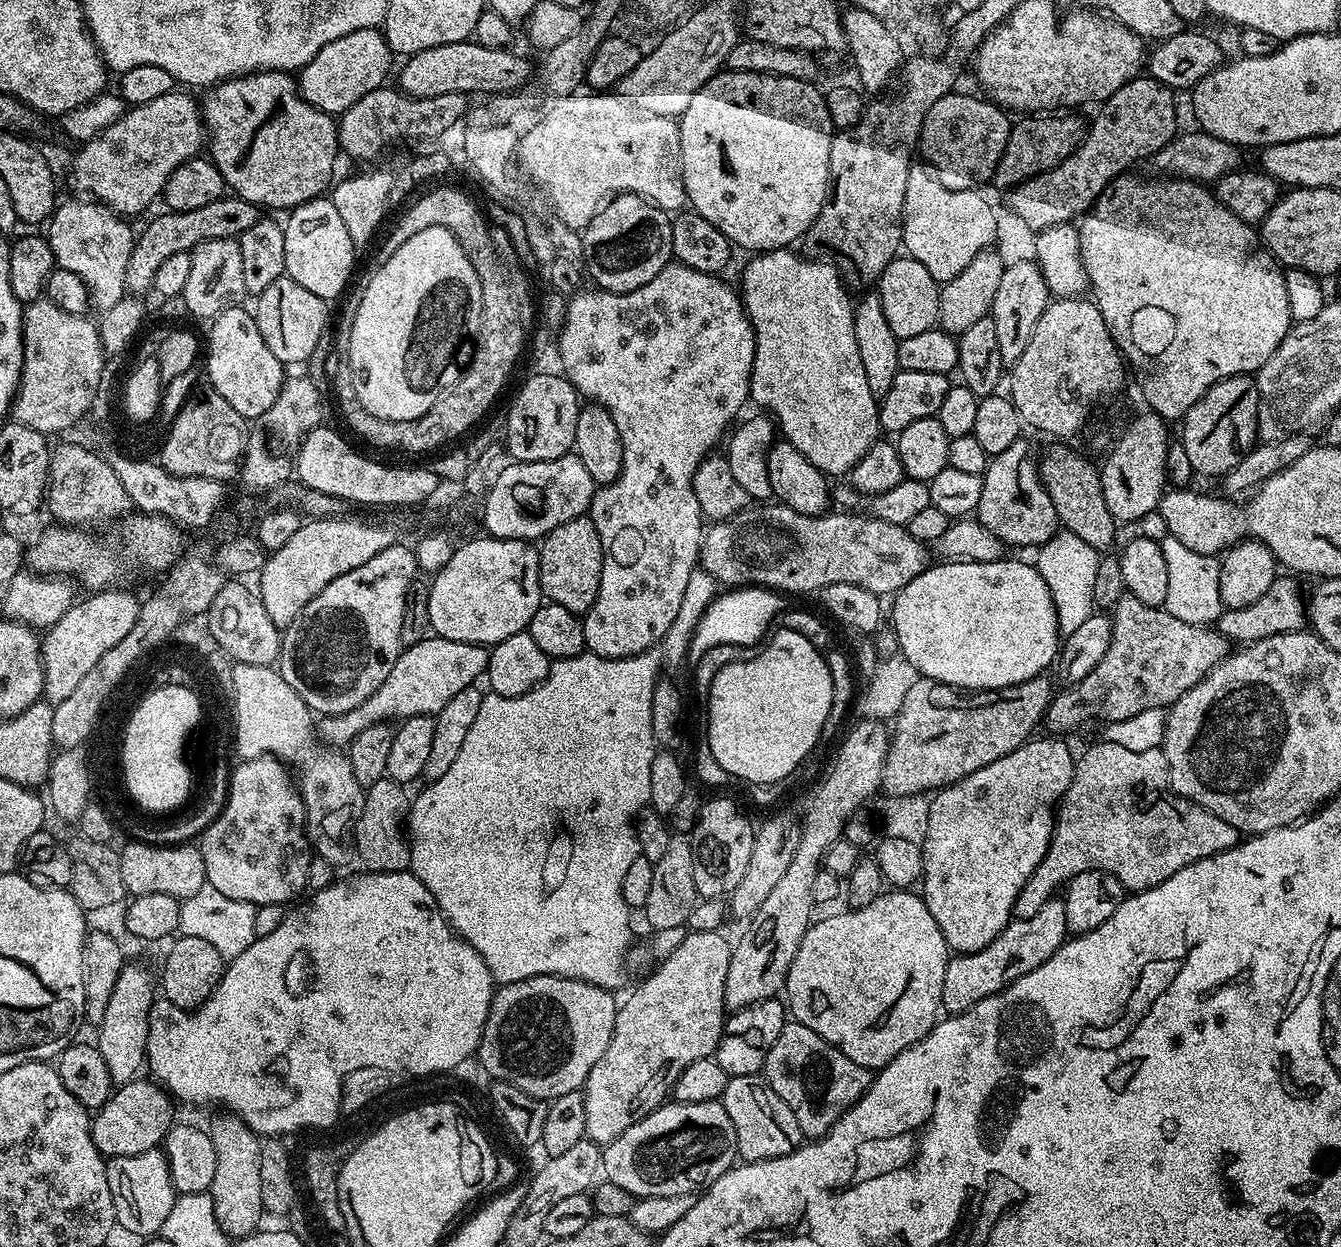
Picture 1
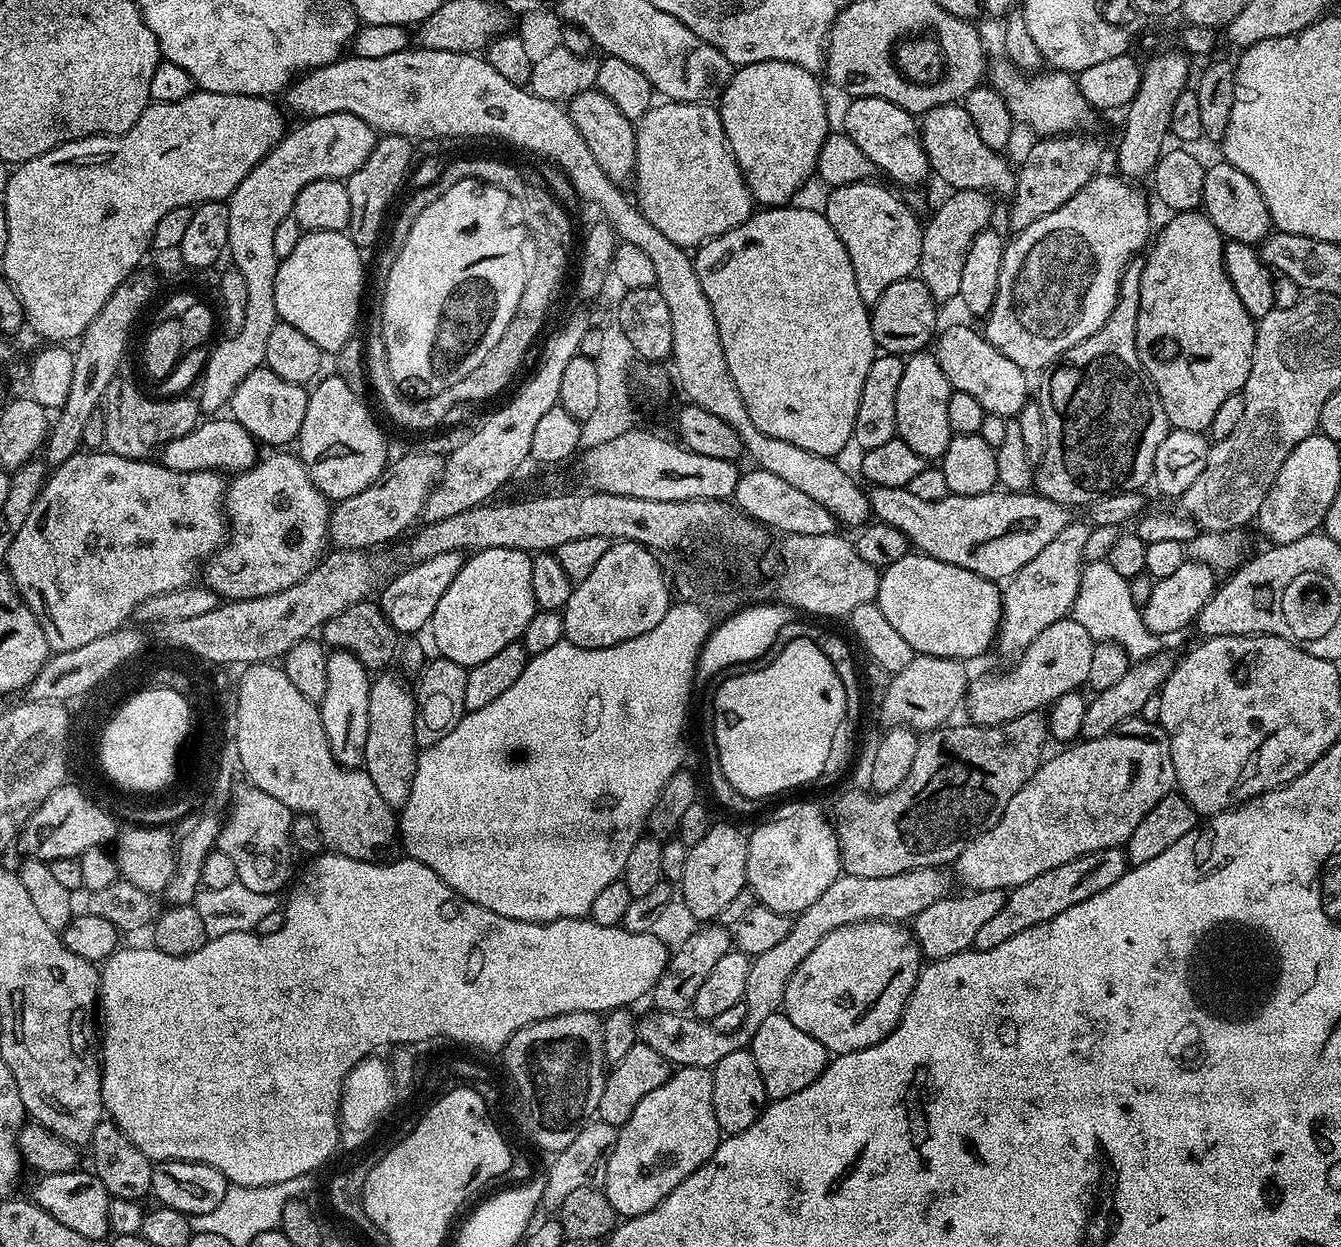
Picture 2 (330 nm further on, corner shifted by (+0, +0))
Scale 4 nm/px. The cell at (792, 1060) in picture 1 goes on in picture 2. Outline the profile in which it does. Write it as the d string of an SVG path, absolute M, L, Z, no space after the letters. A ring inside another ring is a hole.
M783 1011L770 1014L770 1018L758 1026L752 1035L750 1051L758 1066L758 1074L762 1074L764 1094L769 1101L781 1100L790 1094L798 1094L798 1090L806 1090L810 1082L823 1074L830 1059L830 1053L822 1046L822 1042L810 1038L806 1030L798 1030L798 1026L794 1026L794 1022L790 1022Z

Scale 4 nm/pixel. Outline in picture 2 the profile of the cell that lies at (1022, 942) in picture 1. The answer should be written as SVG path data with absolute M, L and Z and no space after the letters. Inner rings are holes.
M1103 847L1066 862L1066 866L1058 866L1052 872L1038 874L1038 878L1030 878L1030 882L1022 882L1022 886L1011 889L1005 895L1002 910L998 910L994 918L989 918L978 929L972 948L978 952L994 950L994 946L1002 946L1006 938L1014 938L1014 934L1022 934L1022 930L1030 930L1035 924L1053 920L1062 914L1062 910L1070 910L1070 906L1078 906L1078 902L1086 902L1094 898L1094 894L1114 886L1114 882L1118 882L1118 878L1122 878L1129 867L1123 847Z

